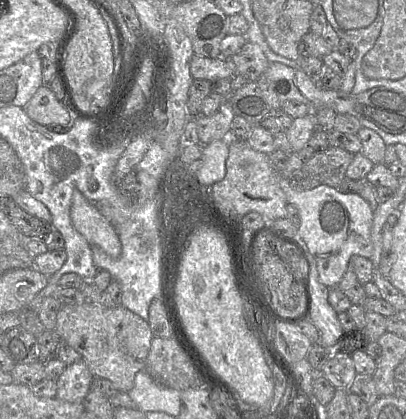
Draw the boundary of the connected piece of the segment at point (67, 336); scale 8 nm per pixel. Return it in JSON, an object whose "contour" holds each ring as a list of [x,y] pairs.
{"contour":[[[92,302],[63,305],[54,331],[61,342],[77,351],[96,379],[110,381],[118,390],[129,392],[136,374],[145,368],[153,333],[146,320],[124,308],[104,307]]]}

